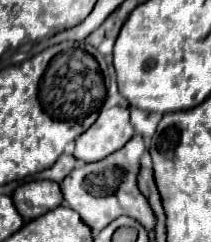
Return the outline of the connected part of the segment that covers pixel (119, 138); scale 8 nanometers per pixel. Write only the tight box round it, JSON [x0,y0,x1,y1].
[73,107,133,163]

